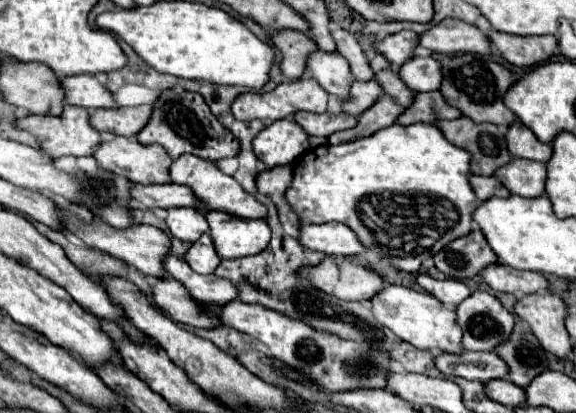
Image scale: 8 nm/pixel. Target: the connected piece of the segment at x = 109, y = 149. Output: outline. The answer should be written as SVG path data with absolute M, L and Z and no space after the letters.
M112 137L110 141L104 141L100 149L96 149L96 161L102 169L118 173L128 177L132 183L172 183L170 179L170 165L172 157L160 147L160 145L142 145L136 139L126 139L126 137Z

